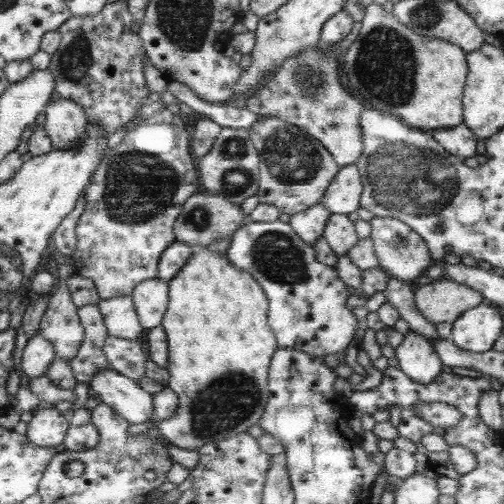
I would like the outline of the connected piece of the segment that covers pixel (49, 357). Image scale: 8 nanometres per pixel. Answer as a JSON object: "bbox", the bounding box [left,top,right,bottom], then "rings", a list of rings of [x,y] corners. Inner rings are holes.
{"bbox":[22,332,57,381],"rings":[[[38,332],[29,340],[23,352],[22,369],[26,377],[32,381],[47,376],[57,360],[57,355],[54,344]]]}

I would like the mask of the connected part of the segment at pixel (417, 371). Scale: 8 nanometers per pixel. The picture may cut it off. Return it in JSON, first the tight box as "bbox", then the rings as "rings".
{"bbox":[395,332,443,384],"rings":[[[409,332],[395,353],[398,369],[419,384],[434,383],[443,372],[443,363],[438,359],[430,340],[416,332]]]}

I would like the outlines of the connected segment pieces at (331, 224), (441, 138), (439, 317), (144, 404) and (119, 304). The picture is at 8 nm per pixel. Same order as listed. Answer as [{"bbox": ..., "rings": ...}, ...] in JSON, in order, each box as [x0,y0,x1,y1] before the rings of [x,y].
[{"bbox":[323,214,359,257],"rings":[[[331,214],[328,217],[323,237],[338,257],[346,255],[348,249],[359,239],[354,222],[344,214]]]},{"bbox":[432,122,482,158],"rings":[[[463,122],[458,126],[439,128],[432,136],[448,153],[457,157],[472,158],[482,151],[482,143]]]},{"bbox":[416,278,485,324],"rings":[[[440,278],[429,284],[416,287],[416,309],[431,324],[454,323],[466,310],[485,302],[477,290]]]},{"bbox":[89,369,156,424],"rings":[[[115,369],[101,371],[89,389],[132,424],[144,424],[156,418],[155,394]]]},{"bbox":[99,297,147,341],"rings":[[[132,297],[103,298],[99,306],[104,314],[109,334],[114,338],[136,341],[142,334],[147,333]]]}]

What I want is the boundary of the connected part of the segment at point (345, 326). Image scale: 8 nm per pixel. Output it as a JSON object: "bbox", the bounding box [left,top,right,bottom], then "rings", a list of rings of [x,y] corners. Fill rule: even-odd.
{"bbox":[225,219,357,357],"rings":[[[276,219],[272,222],[252,222],[244,224],[232,234],[232,241],[225,252],[232,266],[242,268],[252,274],[260,283],[269,303],[268,323],[277,339],[278,348],[306,351],[313,357],[322,357],[334,353],[347,352],[357,333],[357,318],[348,310],[346,304],[350,290],[340,280],[337,269],[320,262],[315,250],[308,246],[286,222]]]}

